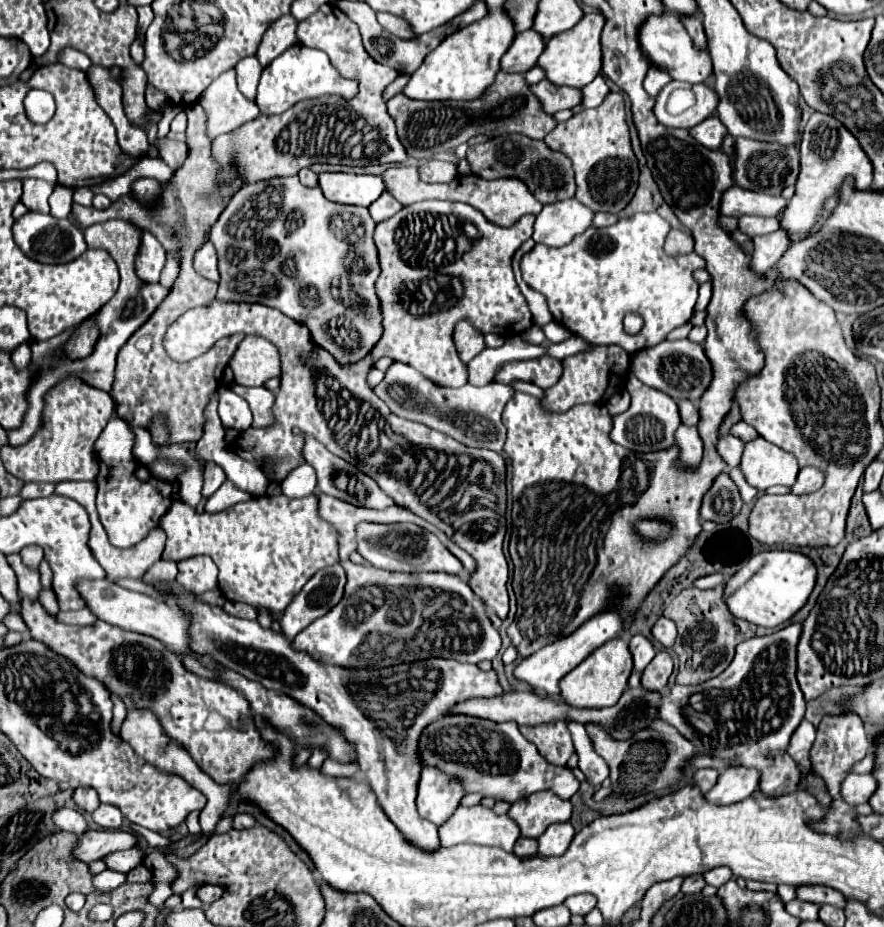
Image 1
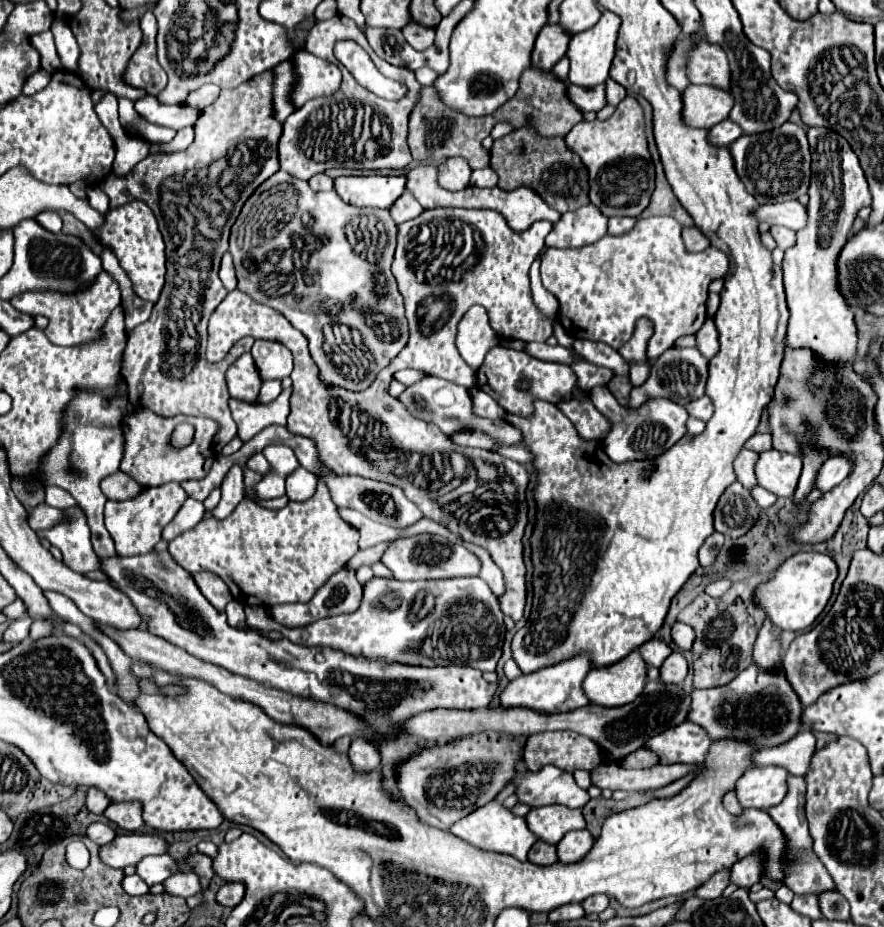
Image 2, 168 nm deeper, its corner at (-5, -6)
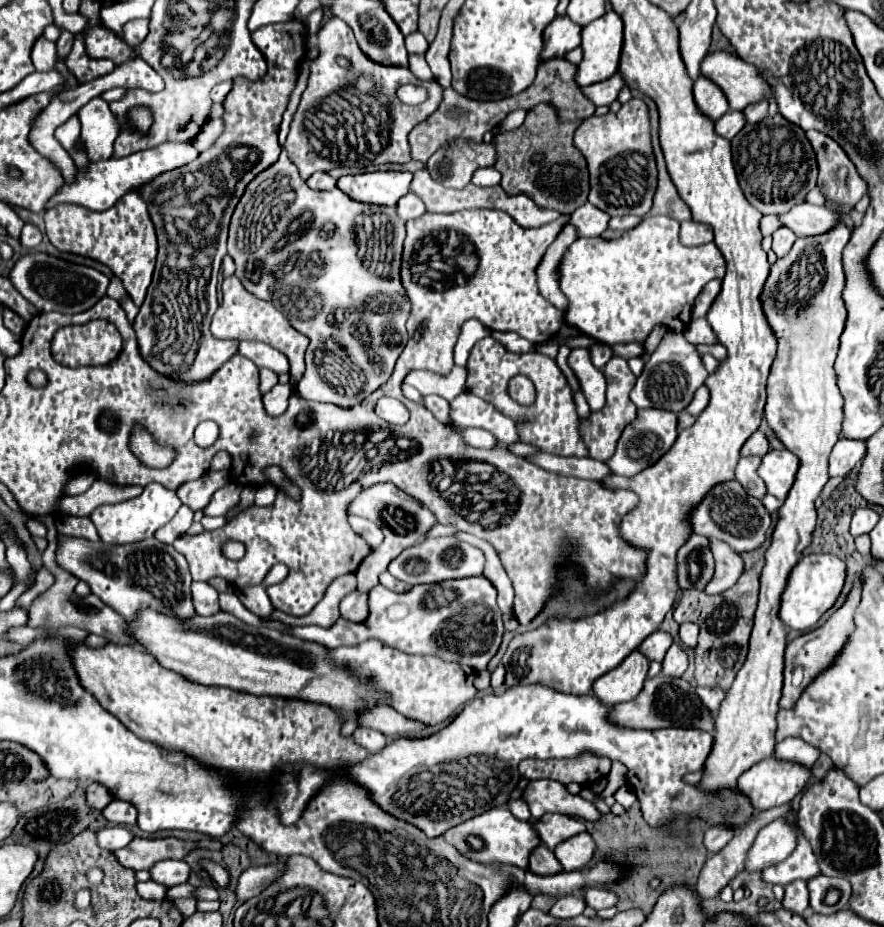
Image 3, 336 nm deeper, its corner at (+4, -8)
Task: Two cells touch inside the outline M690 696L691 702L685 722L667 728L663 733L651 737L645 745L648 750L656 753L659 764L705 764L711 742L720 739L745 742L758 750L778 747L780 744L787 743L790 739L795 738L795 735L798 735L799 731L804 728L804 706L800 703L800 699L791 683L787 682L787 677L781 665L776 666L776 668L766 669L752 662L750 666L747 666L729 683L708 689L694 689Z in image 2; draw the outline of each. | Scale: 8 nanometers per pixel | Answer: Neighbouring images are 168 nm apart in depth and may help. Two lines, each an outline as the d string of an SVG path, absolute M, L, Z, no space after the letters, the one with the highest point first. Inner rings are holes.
M755 662L750 663L735 679L729 683L708 689L694 689L691 696L686 721L703 727L712 742L728 739L736 742L745 742L754 749L778 747L795 738L804 728L804 706L800 703L791 683L787 682L784 669L781 665L766 669L759 667Z
M685 720L651 737L645 746L656 753L662 765L705 764L711 742L703 727Z

